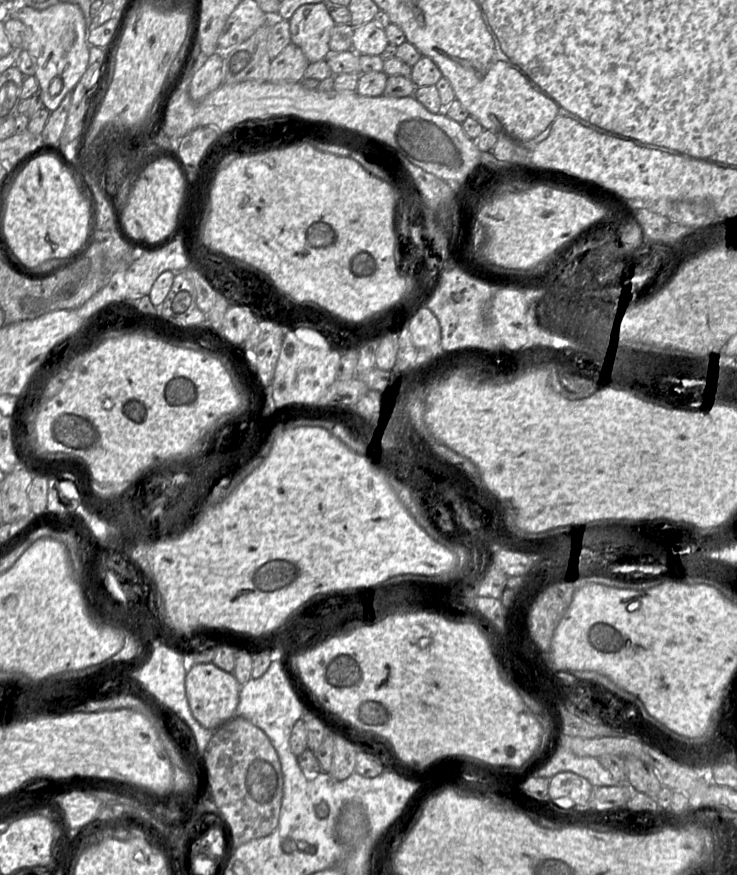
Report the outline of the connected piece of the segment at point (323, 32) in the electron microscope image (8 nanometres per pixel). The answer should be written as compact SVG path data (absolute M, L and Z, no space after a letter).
M313 3L300 6L289 20L291 43L298 46L310 63L325 60L330 54L329 41L336 25L328 3Z

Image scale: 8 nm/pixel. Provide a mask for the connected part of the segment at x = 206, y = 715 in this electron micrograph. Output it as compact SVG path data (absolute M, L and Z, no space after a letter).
M211 663L194 664L185 677L187 700L194 718L205 728L216 730L235 716L241 686L233 673Z

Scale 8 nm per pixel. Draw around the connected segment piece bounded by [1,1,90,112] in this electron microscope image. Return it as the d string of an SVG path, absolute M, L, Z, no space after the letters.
M62 1L44 10L37 10L30 5L4 5L1 16L18 19L30 29L27 51L35 62L40 95L45 108L50 112L56 110L89 66L89 27L81 8L77 4Z

